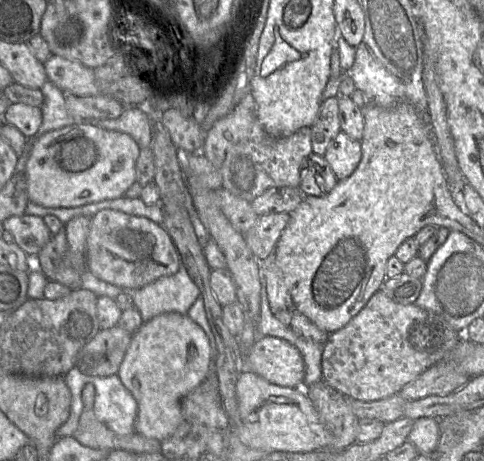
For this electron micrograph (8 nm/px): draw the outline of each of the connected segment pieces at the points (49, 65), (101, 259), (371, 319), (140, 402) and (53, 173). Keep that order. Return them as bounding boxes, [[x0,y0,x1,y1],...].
[[43,54,102,97],[86,209,180,288],[322,289,462,400],[117,313,210,441],[27,124,140,208]]

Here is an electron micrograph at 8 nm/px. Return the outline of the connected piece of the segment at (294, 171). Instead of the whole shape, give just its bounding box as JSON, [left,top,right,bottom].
[201,93,313,203]

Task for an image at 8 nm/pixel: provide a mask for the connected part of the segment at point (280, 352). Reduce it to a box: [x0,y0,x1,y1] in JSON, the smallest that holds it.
[244,337,305,387]

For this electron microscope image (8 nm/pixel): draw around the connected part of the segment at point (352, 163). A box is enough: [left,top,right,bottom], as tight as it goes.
[323,130,361,180]

